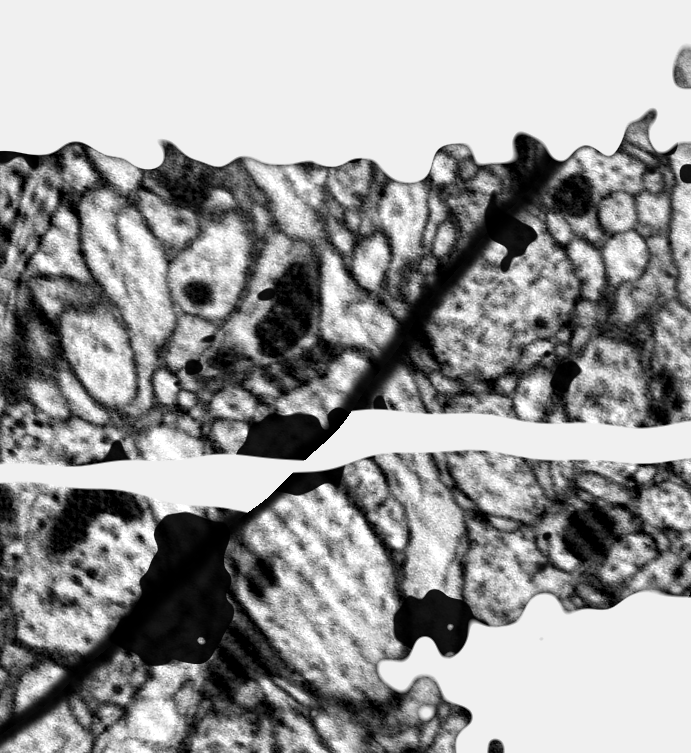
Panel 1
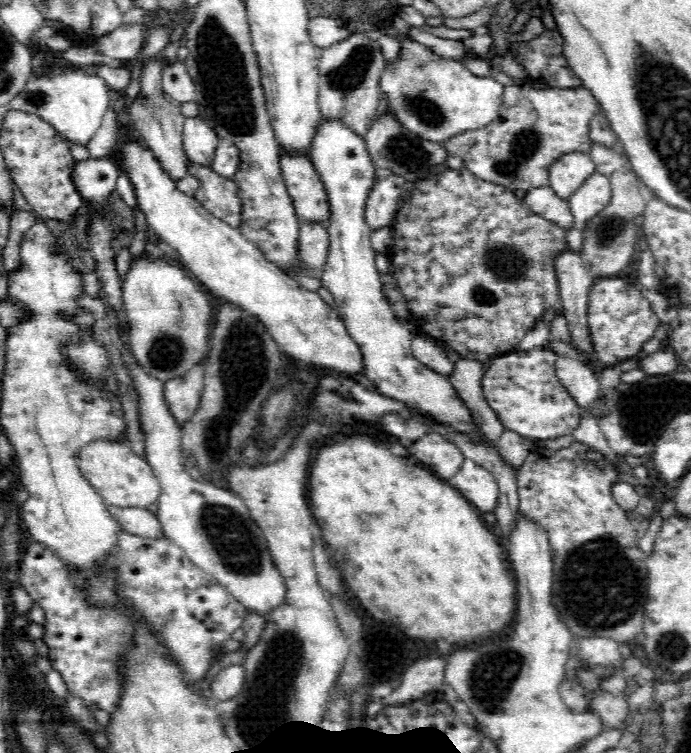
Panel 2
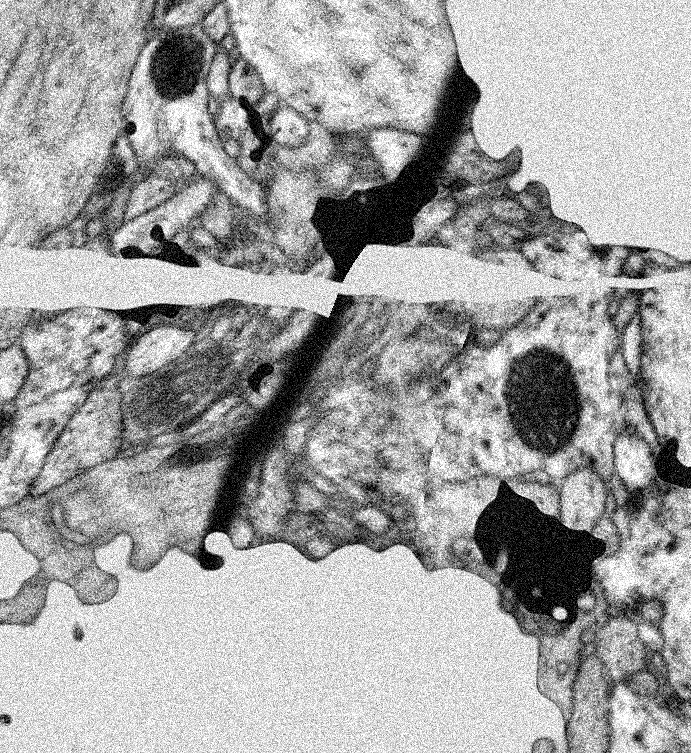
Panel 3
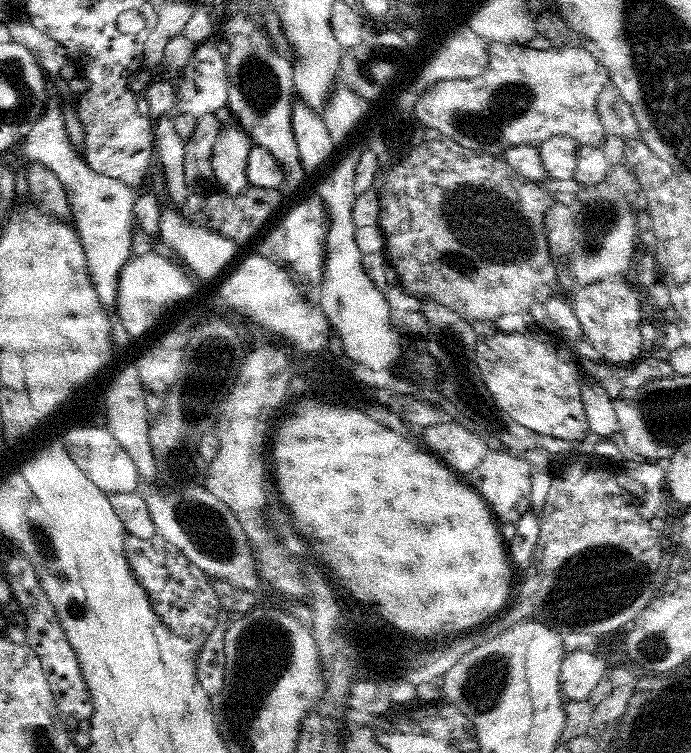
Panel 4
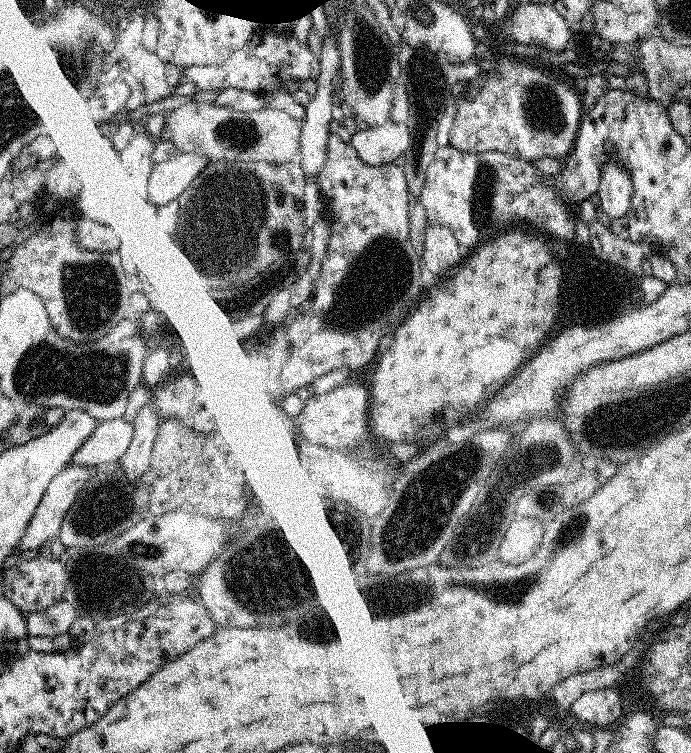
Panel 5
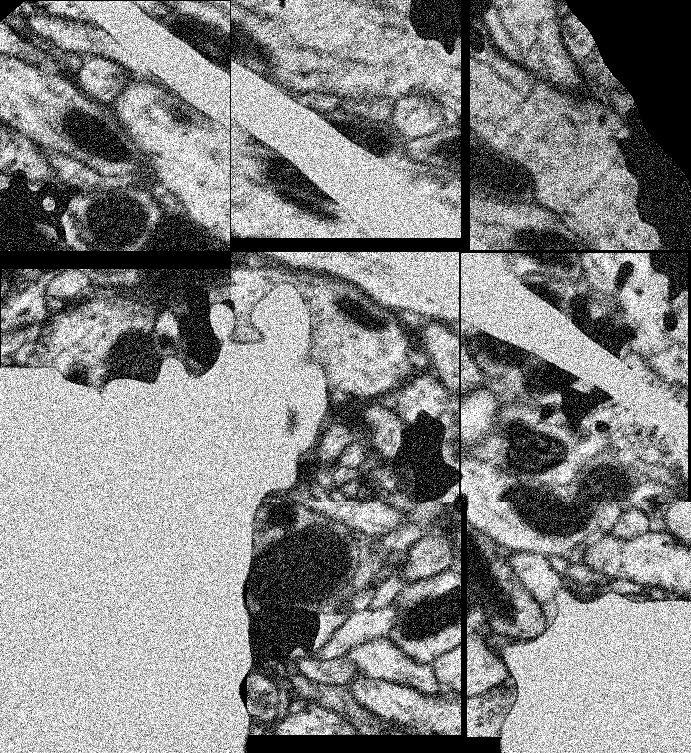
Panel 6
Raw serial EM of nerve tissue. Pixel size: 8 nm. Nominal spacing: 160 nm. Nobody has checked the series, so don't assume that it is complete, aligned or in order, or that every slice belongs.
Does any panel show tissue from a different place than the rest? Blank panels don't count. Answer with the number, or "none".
3

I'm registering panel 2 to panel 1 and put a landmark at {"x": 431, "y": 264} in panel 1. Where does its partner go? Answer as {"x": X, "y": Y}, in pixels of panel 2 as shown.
{"x": 361, "y": 251}

